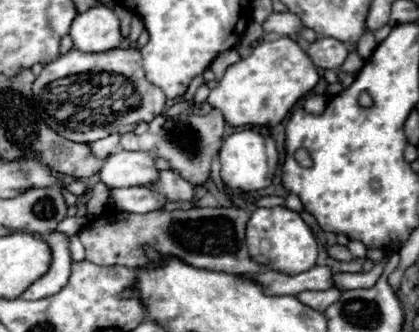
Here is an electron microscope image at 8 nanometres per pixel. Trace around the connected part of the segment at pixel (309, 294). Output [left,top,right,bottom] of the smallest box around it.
[298,288,340,312]

